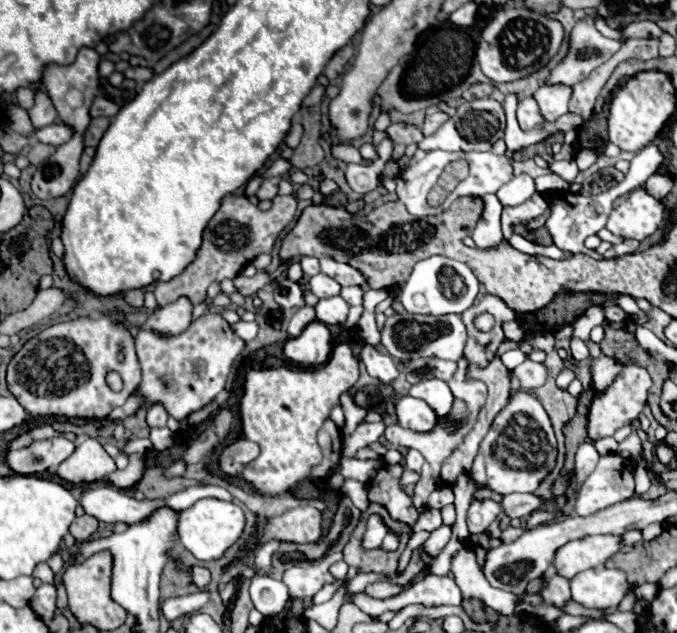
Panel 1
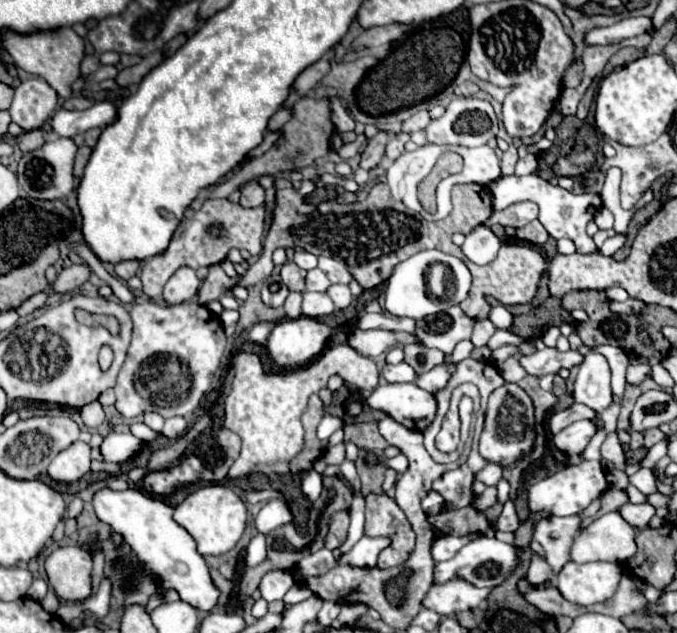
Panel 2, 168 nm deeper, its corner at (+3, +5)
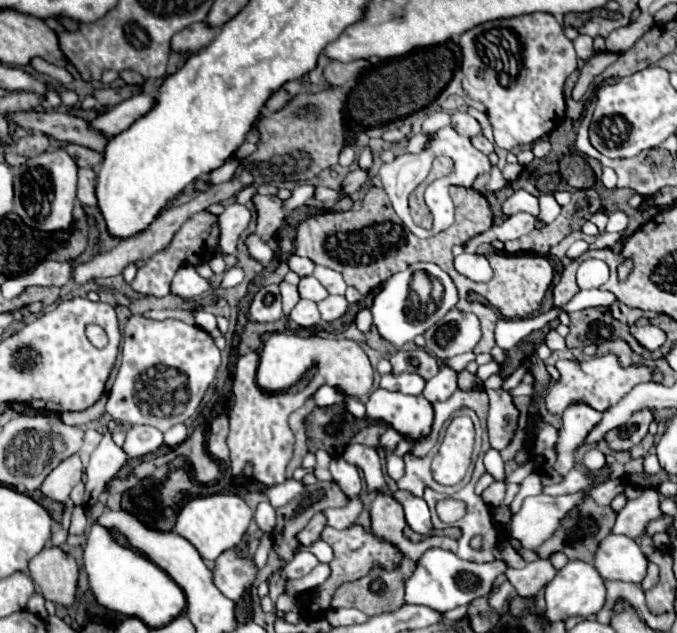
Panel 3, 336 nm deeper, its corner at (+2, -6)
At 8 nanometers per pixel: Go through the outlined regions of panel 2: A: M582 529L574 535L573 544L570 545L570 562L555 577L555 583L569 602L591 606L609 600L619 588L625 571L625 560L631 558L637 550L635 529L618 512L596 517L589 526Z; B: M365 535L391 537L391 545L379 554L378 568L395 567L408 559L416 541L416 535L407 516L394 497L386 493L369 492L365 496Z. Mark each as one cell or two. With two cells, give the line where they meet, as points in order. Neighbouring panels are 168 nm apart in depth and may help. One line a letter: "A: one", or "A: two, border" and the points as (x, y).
A: two, border (570, 561), (579, 563), (597, 562), (599, 560), (613, 561), (623, 566)
B: one

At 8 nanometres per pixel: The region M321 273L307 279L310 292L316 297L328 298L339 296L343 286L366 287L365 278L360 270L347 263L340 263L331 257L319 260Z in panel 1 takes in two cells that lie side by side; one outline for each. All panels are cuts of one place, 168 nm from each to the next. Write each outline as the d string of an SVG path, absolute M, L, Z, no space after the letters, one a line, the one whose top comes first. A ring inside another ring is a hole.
M324 257L319 260L321 273L335 279L340 286L361 286L366 287L365 278L360 270L354 269L347 263L340 263L331 257Z
M317 273L316 275L309 277L307 281L308 285L310 285L309 291L319 298L339 296L340 291L343 288L335 279L328 277L328 275L324 275L324 273Z

